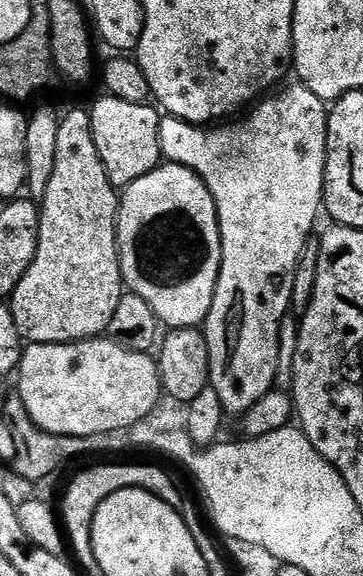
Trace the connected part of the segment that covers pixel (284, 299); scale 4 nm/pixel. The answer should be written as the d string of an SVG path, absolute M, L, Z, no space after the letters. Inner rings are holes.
M303 84L288 86L281 94L273 93L265 97L263 101L255 107L249 118L244 118L241 122L236 122L233 126L220 124L215 128L205 128L200 124L184 122L180 118L171 116L161 117L160 120L160 152L169 163L185 166L192 170L206 184L208 191L212 193L212 199L216 201L216 211L220 221L220 243L222 244L222 264L220 265L220 275L218 284L214 292L214 300L210 304L208 317L202 323L202 333L208 345L208 380L211 389L218 392L218 400L222 400L225 411L229 415L243 415L245 410L249 410L262 396L266 396L277 385L276 373L282 369L280 360L280 326L289 317L292 305L292 293L294 292L295 270L298 268L304 257L304 245L308 242L308 237L312 234L312 229L316 226L316 217L322 214L322 203L324 201L324 165L326 164L326 152L328 151L328 111L329 107L314 92L310 92Z

